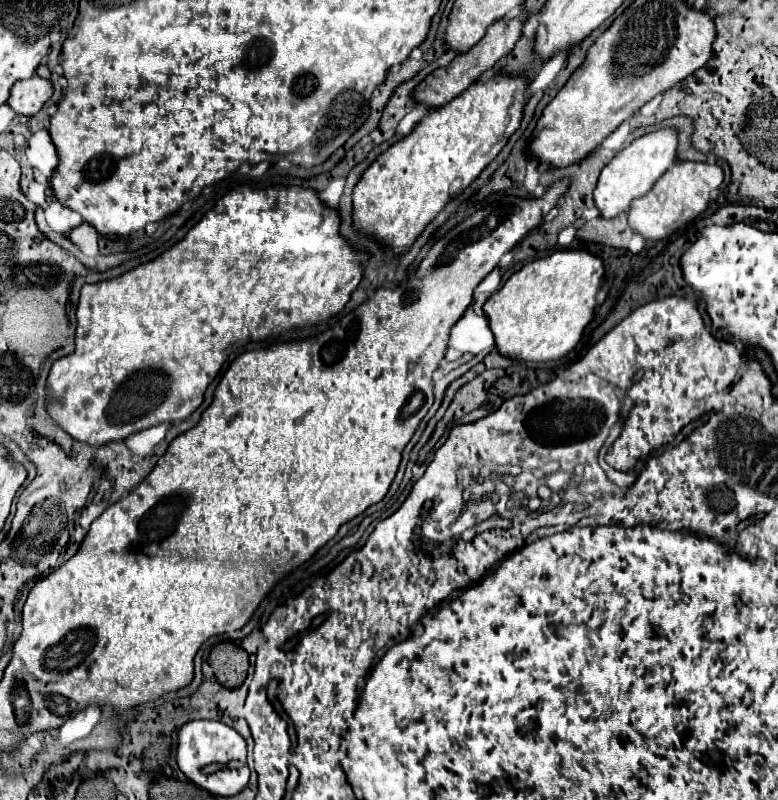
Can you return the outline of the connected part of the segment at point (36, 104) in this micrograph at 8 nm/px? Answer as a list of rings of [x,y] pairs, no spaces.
[[[33,76],[33,78],[17,82],[11,88],[11,96],[9,96],[7,104],[17,114],[35,116],[51,96],[53,96],[51,80],[45,80],[41,76]]]

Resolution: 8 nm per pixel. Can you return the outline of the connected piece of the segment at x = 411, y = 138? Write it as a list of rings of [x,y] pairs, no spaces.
[[[493,76],[487,82],[473,82],[461,96],[423,116],[411,134],[379,154],[377,160],[363,172],[353,190],[355,226],[367,234],[373,234],[381,244],[391,246],[393,254],[405,254],[425,226],[441,212],[441,208],[455,194],[465,190],[519,130],[527,104],[527,90],[529,80],[525,76]]]

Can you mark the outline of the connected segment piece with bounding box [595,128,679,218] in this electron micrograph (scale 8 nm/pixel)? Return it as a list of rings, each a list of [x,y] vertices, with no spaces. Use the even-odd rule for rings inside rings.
[[[661,128],[651,134],[645,134],[633,140],[625,150],[621,150],[601,172],[597,188],[595,188],[595,204],[601,210],[603,218],[613,218],[619,212],[629,210],[633,198],[645,196],[675,162],[677,162],[677,130],[675,128]]]

